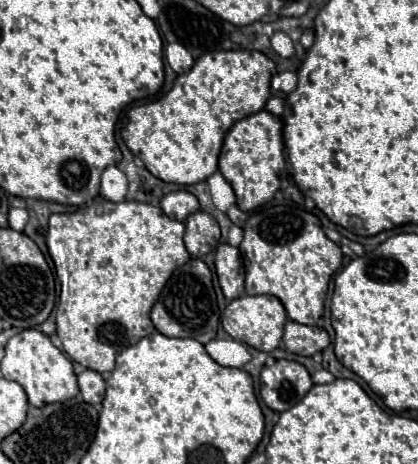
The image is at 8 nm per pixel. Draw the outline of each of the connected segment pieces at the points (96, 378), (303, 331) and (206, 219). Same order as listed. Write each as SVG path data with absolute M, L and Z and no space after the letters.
M85 370L77 376L77 382L83 400L91 406L99 406L105 396L105 380L101 378L101 374L95 370Z
M289 320L285 324L283 344L289 352L299 356L313 356L329 346L329 334L317 326L305 326Z
M193 212L185 220L185 246L191 254L191 258L201 258L207 252L215 250L219 244L221 232L215 218L207 212Z

